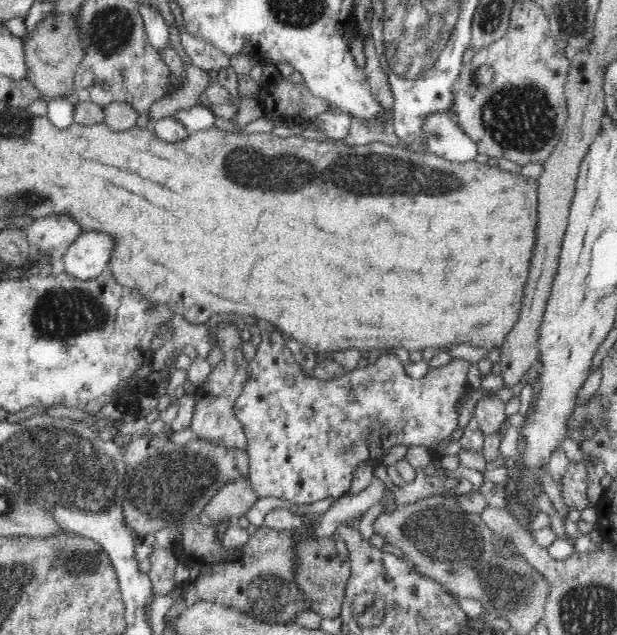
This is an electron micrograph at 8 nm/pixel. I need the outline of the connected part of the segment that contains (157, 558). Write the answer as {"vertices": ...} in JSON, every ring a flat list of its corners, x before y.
{"vertices":[[152,543,152,552,150,556,150,568,148,572,155,594,167,595,177,588,174,572,178,564,174,548,158,546]]}

